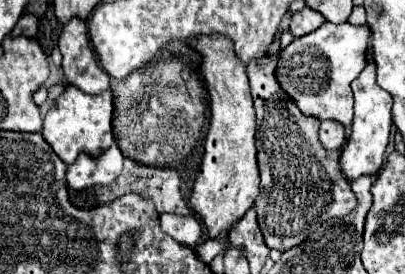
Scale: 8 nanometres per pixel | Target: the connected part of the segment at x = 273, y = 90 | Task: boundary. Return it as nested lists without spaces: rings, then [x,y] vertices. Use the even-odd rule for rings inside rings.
[[[279,56],[263,58],[259,66],[249,64],[247,76],[257,110],[257,160],[261,170],[261,194],[257,196],[257,220],[269,248],[285,252],[307,236],[313,228],[335,216],[345,216],[357,208],[351,182],[341,174],[339,150],[325,150],[319,142],[319,118],[309,118],[283,92],[277,80]]]

